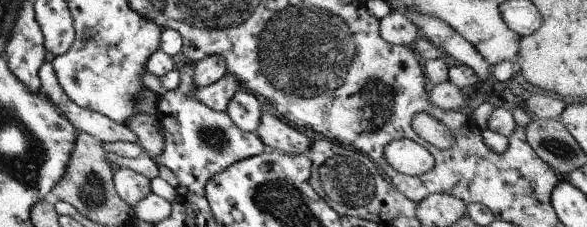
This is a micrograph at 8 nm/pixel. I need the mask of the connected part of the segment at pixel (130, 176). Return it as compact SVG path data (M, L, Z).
M116 168L112 170L112 185L114 191L130 208L138 199L146 197L150 192L149 180L130 169Z

